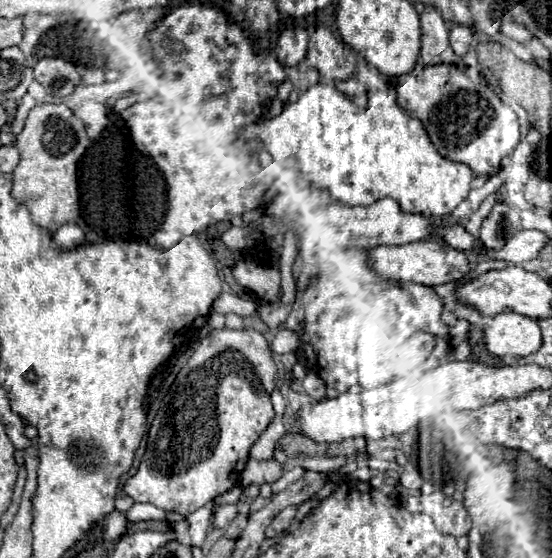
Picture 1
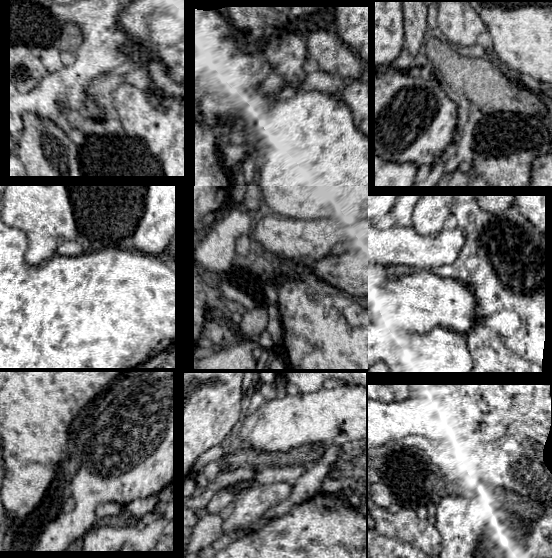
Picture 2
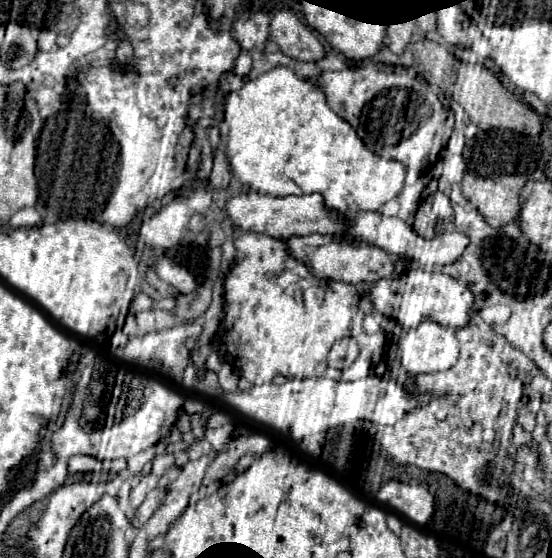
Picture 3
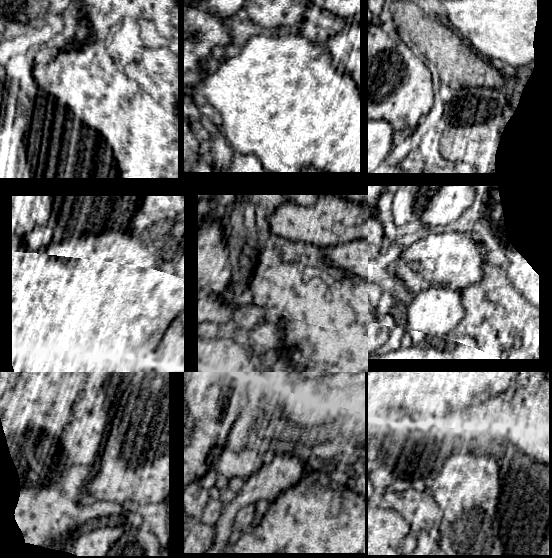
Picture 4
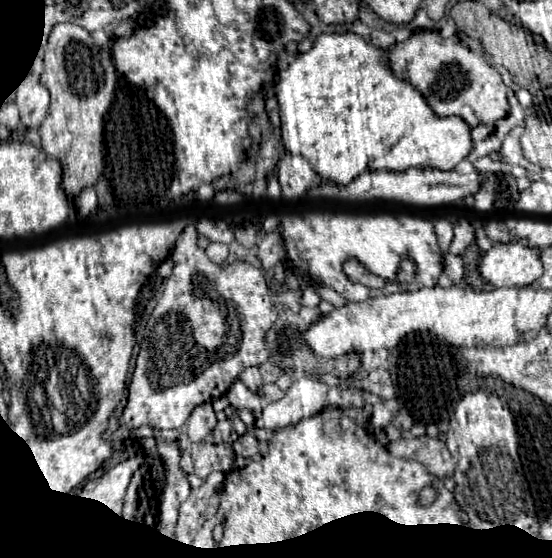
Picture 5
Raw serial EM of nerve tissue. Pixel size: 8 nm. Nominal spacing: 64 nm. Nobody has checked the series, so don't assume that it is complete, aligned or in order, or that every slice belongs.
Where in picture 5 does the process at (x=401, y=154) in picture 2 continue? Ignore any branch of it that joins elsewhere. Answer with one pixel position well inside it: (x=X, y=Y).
(x=456, y=81)

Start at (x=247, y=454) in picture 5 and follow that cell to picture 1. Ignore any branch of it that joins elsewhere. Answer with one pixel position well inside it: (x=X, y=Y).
(x=282, y=523)

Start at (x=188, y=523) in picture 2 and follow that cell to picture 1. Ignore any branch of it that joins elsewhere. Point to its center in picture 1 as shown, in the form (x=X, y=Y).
(x=224, y=515)

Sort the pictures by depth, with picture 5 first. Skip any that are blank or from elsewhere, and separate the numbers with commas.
5, 4, 1, 3, 2

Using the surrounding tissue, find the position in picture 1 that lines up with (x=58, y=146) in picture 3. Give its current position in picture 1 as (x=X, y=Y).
(x=101, y=168)

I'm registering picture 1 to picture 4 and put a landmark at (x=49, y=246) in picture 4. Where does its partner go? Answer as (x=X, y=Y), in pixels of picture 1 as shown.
(x=78, y=244)

